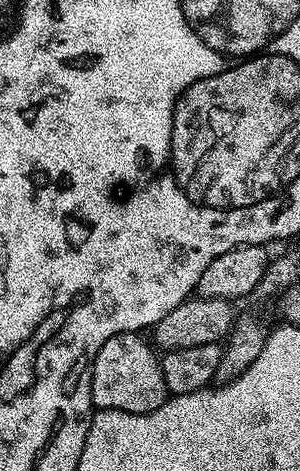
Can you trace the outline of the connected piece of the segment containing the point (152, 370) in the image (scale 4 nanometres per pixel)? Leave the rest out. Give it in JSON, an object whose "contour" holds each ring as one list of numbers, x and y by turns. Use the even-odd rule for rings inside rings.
{"contour":[[134,333,118,334,101,344,91,365,91,405,96,411,124,410,130,414,144,414,167,402,169,395,161,358,148,339,147,342]]}

